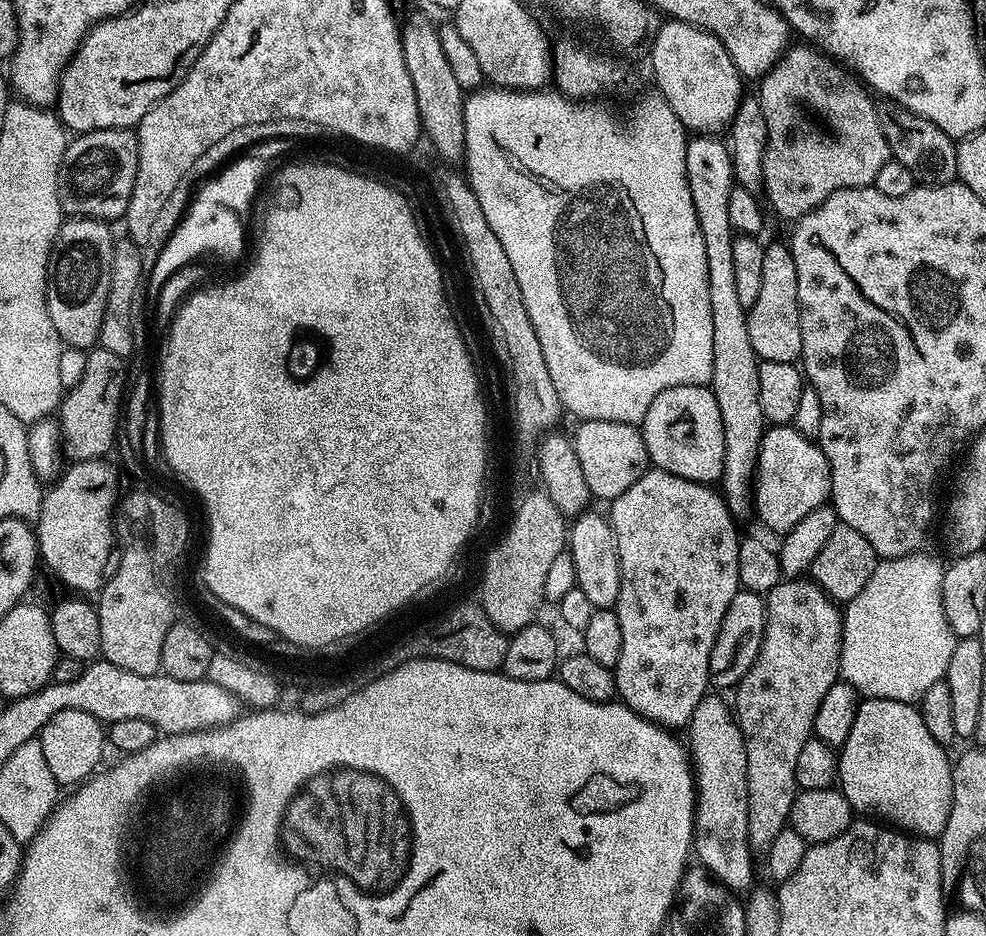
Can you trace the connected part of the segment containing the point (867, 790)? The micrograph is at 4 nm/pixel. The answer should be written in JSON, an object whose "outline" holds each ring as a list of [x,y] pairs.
{"outline":[[[863,699],[856,709],[854,726],[840,748],[837,761],[839,791],[859,815],[888,824],[892,822],[893,827],[924,838],[941,835],[948,824],[953,802],[953,763],[946,752],[947,749],[930,734],[915,705],[892,699]]]}

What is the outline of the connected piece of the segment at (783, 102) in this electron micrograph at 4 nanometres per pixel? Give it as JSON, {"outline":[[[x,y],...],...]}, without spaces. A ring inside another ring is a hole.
{"outline":[[[789,47],[779,62],[759,81],[758,99],[762,106],[762,114],[766,114],[768,135],[764,151],[762,190],[764,194],[768,194],[773,206],[789,222],[799,220],[805,212],[816,208],[837,188],[862,188],[871,185],[882,162],[890,159],[878,108],[876,104],[872,105],[873,97],[869,89],[833,57],[815,47],[804,47],[808,48]]]}

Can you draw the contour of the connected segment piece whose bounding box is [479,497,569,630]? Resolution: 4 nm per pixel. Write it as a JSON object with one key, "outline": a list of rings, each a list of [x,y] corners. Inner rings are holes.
{"outline":[[[532,497],[520,511],[520,517],[512,528],[511,535],[492,555],[488,567],[487,580],[484,582],[482,602],[486,615],[492,615],[497,624],[504,628],[522,630],[537,619],[536,611],[540,603],[545,603],[544,587],[546,586],[546,570],[550,570],[554,558],[565,551],[569,529],[566,518],[550,502],[550,498]]]}

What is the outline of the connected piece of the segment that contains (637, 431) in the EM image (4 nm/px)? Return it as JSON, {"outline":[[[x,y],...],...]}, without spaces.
{"outline":[[[580,420],[577,425],[572,445],[578,454],[578,463],[582,465],[586,486],[590,486],[597,501],[616,500],[618,494],[626,494],[626,490],[630,490],[630,486],[634,486],[634,482],[638,482],[638,478],[649,471],[644,433],[637,425],[605,420]]]}

